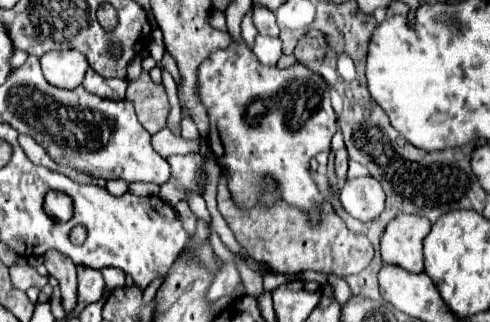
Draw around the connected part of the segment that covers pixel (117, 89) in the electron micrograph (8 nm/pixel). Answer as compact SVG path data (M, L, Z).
M88 69L82 85L84 85L86 91L90 91L98 97L122 100L125 99L128 81L126 79L104 79L104 77L96 75L96 71Z

